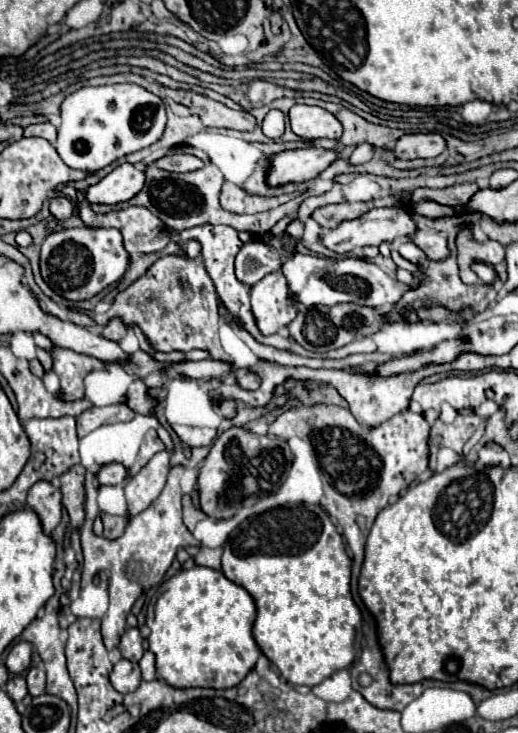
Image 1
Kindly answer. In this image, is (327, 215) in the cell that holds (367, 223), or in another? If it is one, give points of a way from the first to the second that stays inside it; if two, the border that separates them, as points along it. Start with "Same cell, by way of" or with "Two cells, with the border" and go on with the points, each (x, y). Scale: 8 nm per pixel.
Two cells, with the border (326, 230), (336, 228), (344, 220), (353, 220), (360, 217), (368, 212), (368, 210), (376, 207)

